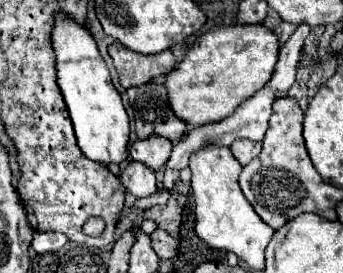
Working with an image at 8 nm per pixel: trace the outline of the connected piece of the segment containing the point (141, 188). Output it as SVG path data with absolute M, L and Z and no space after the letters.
M131 162L119 176L119 182L123 182L125 192L133 194L135 198L147 198L157 192L155 186L155 172L151 172L141 162Z

